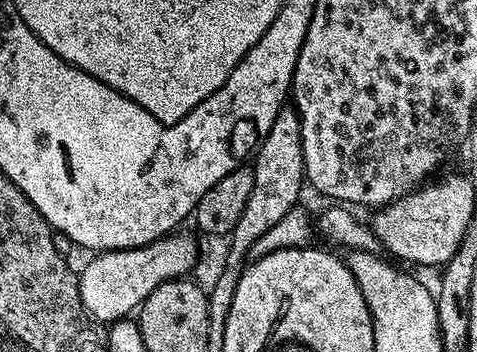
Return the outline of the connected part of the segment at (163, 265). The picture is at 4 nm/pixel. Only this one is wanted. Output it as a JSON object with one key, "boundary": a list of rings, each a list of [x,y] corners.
{"boundary":[[[169,234],[161,240],[155,240],[141,248],[118,248],[115,252],[101,252],[93,255],[92,261],[85,266],[84,272],[79,273],[80,297],[84,303],[84,311],[93,321],[108,320],[115,322],[131,317],[139,309],[151,292],[162,282],[179,280],[187,277],[188,272],[196,264],[196,240],[192,236],[180,236],[181,234]]]}

